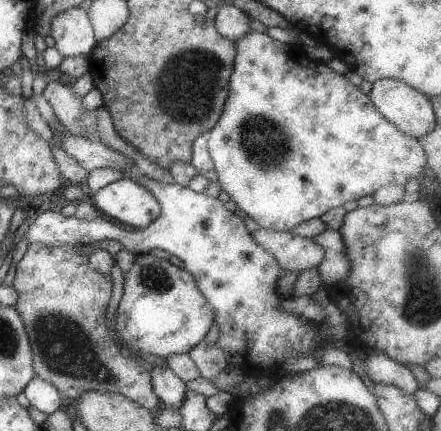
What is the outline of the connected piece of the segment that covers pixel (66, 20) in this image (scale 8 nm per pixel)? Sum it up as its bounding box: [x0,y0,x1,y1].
[51,6,98,58]

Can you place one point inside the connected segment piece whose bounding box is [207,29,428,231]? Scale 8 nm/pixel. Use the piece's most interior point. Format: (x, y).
(297, 139)

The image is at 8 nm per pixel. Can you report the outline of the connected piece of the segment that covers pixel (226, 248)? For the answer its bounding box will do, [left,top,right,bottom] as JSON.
[23,176,354,376]

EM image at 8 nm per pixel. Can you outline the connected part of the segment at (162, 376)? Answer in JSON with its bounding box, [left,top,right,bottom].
[152,365,186,410]

